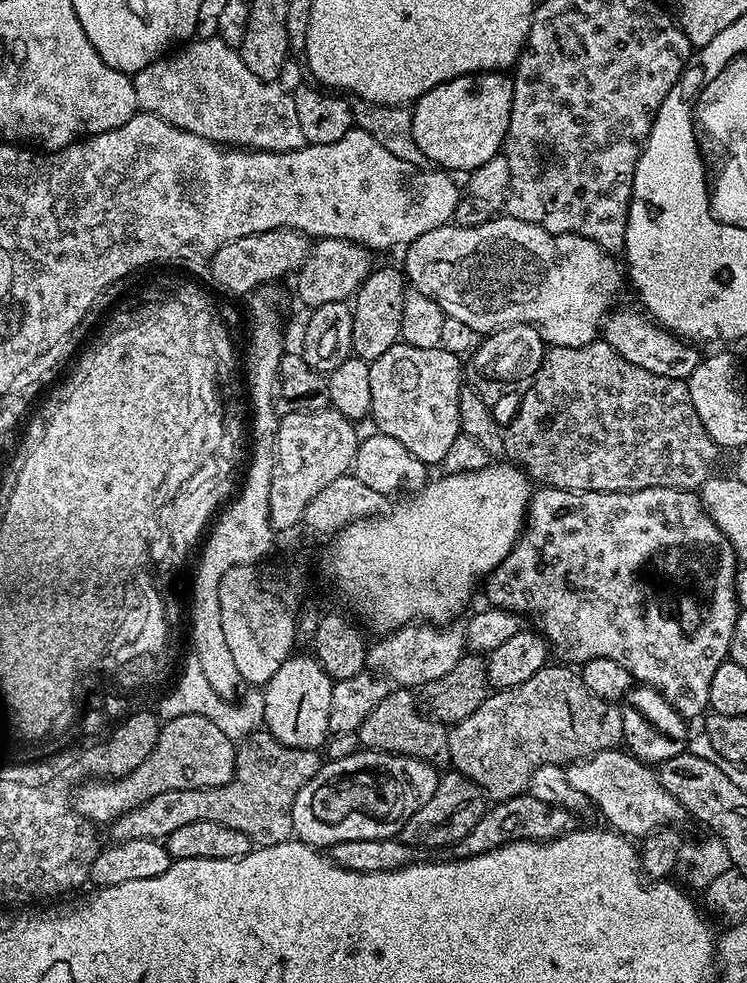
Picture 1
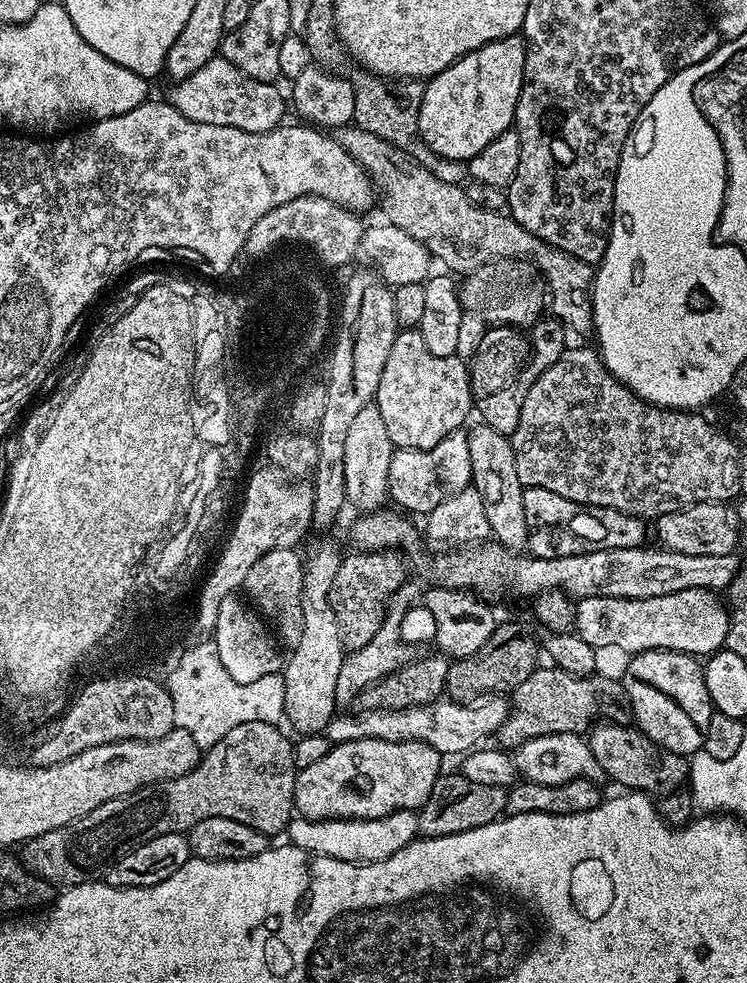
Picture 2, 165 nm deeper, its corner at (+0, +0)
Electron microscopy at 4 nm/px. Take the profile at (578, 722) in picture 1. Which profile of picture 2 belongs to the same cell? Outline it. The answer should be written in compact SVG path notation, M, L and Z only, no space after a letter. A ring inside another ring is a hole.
M555 666L547 667L535 668L530 678L526 678L526 682L511 693L510 711L498 733L499 743L505 749L519 748L528 741L529 736L545 736L555 732L587 733L597 718L625 726L633 723L630 698L619 679L611 680L601 674L571 676Z

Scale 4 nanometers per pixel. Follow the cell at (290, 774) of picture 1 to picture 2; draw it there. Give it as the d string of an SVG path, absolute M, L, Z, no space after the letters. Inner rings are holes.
M242 722L242 726L234 726L226 738L214 742L214 746L201 755L194 770L182 774L177 780L160 780L147 788L139 788L129 796L121 796L98 806L98 810L90 810L90 814L58 830L50 830L38 838L24 841L23 863L43 876L49 884L73 888L76 884L101 879L121 856L150 842L150 838L175 832L187 834L204 818L234 818L234 822L242 822L242 826L254 826L254 830L263 836L275 838L279 832L281 835L294 818L294 786L298 769L292 753L293 741L288 741L280 730L277 725L266 722Z

